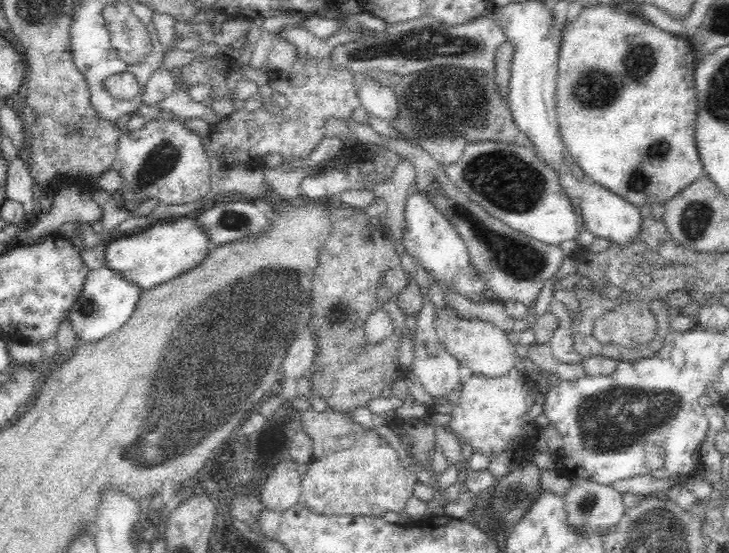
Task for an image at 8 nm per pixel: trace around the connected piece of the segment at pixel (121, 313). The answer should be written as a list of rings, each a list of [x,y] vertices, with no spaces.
[[[106,266],[91,270],[86,277],[84,290],[70,310],[71,324],[78,342],[94,342],[119,329],[134,314],[142,289],[126,280],[117,270]]]

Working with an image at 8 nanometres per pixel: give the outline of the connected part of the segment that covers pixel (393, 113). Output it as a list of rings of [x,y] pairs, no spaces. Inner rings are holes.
[[[360,80],[357,86],[361,106],[374,117],[392,122],[399,115],[397,95],[392,87],[368,80]]]

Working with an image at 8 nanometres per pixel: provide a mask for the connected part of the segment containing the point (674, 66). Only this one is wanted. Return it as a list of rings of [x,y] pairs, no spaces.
[[[614,3],[611,6],[591,6],[586,4],[580,11],[572,28],[566,30],[560,36],[558,42],[558,74],[556,74],[556,112],[559,122],[561,140],[575,164],[582,169],[584,177],[599,183],[606,189],[621,195],[632,205],[641,208],[645,204],[650,206],[665,204],[672,196],[678,194],[692,182],[706,176],[702,159],[695,141],[695,122],[697,119],[697,90],[695,89],[695,68],[697,66],[694,58],[690,38],[681,34],[670,34],[667,30],[658,28],[650,22],[643,14],[630,11],[623,6]]]

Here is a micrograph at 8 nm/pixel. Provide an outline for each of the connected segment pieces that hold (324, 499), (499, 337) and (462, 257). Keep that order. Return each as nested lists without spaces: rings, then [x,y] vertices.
[[[312,408],[307,409],[303,412],[302,428],[305,430],[314,441],[313,452],[311,459],[309,460],[307,471],[301,476],[301,494],[299,498],[299,503],[308,510],[315,512],[316,514],[324,515],[358,515],[358,516],[370,516],[374,515],[377,517],[382,517],[384,512],[394,511],[400,512],[400,520],[398,520],[399,525],[414,525],[413,520],[409,518],[407,512],[405,511],[406,502],[408,498],[413,495],[414,487],[418,483],[417,477],[413,471],[406,469],[405,463],[402,463],[397,458],[397,452],[387,445],[385,438],[378,435],[373,429],[368,429],[357,423],[352,418],[349,418],[346,413],[341,413],[340,411],[332,411],[330,408],[323,412],[317,412]]]
[[[448,303],[444,308],[436,308],[432,317],[438,341],[461,362],[461,367],[465,371],[496,378],[500,374],[506,374],[515,365],[517,356],[514,345],[508,339],[506,330],[498,328],[493,322],[481,318],[462,318],[461,314]]]
[[[430,193],[410,194],[407,197],[406,209],[406,232],[404,232],[403,244],[405,250],[417,260],[417,264],[423,267],[438,285],[440,280],[445,280],[455,286],[457,290],[466,298],[478,299],[487,284],[482,283],[480,279],[470,279],[472,274],[469,251],[456,227],[450,223],[450,219],[432,203]]]

